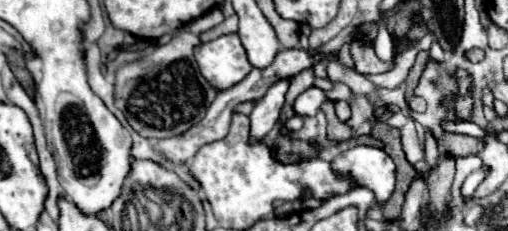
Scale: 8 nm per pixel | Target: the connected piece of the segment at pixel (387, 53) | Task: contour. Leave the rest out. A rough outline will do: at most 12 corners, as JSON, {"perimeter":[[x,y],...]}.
{"perimeter":[[383,24],[375,42],[375,54],[383,62],[391,62],[393,40]]}

